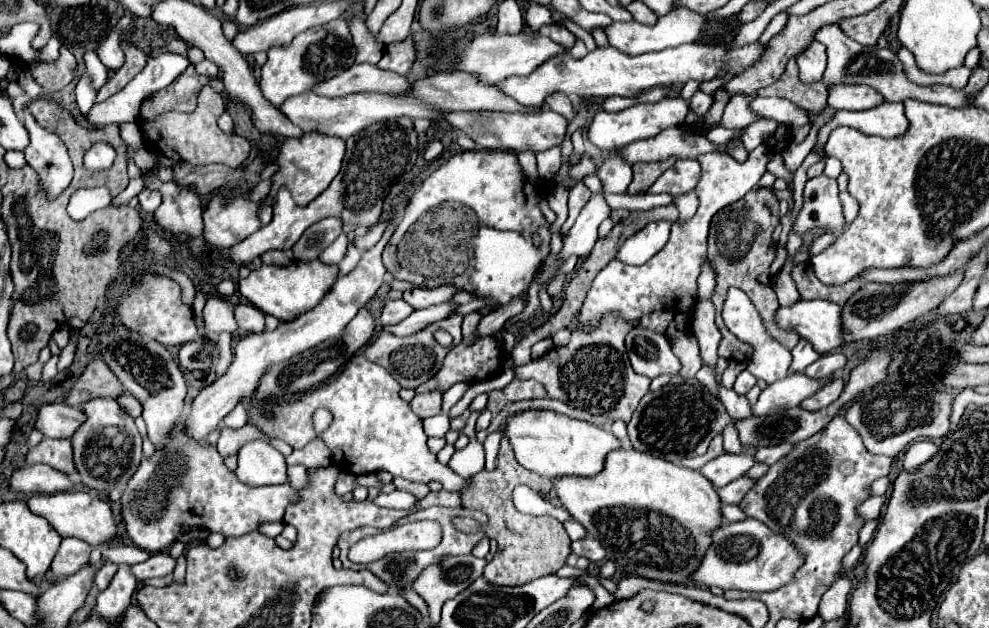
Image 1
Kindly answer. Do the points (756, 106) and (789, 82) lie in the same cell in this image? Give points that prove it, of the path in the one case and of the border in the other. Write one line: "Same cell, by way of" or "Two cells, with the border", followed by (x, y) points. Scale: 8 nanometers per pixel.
Two cells, with the border (755, 96), (777, 97), (789, 100), (792, 102), (792, 104), (796, 104), (800, 108), (808, 110), (810, 113)

